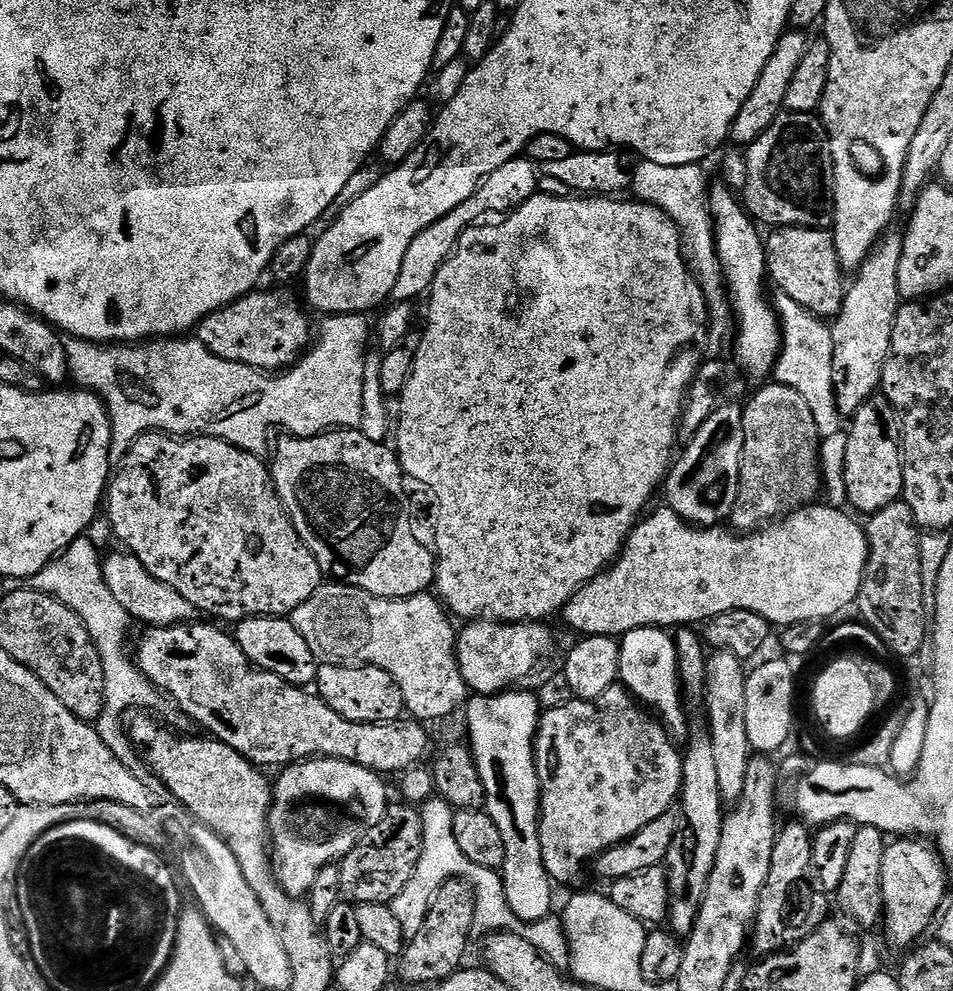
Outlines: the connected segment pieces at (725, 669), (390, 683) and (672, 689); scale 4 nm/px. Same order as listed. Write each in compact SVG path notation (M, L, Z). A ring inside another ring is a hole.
M715 649L709 655L704 706L708 710L708 731L718 773L718 790L728 806L740 801L742 790L746 790L746 770L752 757L746 729L746 680L745 665L736 655L724 649Z
M320 664L316 669L314 688L325 700L326 705L350 722L390 723L399 721L406 712L402 690L398 690L398 682L394 682L394 678L386 674L386 670L378 670L374 666L347 668L346 666Z
M639 628L630 630L620 640L620 678L641 705L647 706L666 725L673 737L687 737L690 732L684 717L684 704L680 677L676 675L676 642L665 629Z

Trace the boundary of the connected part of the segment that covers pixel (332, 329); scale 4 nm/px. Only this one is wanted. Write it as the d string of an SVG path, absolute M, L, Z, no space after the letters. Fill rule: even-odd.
M358 312L332 314L325 320L328 321L324 324L320 341L318 336L301 356L299 364L279 374L260 372L257 368L218 358L195 338L157 338L119 346L101 346L89 340L68 338L64 341L68 374L77 389L93 392L106 406L112 423L113 461L123 460L134 441L147 432L162 432L177 438L209 436L225 440L243 452L263 457L270 448L268 431L271 428L285 428L285 433L303 437L333 430L359 429L364 367L370 351L370 320Z

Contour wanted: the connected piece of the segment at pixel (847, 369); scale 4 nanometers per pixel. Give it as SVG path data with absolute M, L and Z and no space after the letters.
M885 231L876 241L872 253L864 260L863 266L855 273L856 281L847 285L842 310L831 321L834 338L834 398L841 417L851 418L871 396L881 391L884 382L884 367L890 354L892 327L902 303L898 290L898 266L902 262L904 237L898 231Z

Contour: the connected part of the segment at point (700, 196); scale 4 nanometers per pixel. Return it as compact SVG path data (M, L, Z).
M646 159L639 161L637 168L631 169L631 195L641 204L649 204L662 210L674 222L680 232L680 243L684 245L686 259L692 275L702 290L706 301L706 352L709 357L723 357L724 343L729 343L734 332L734 313L726 287L720 259L716 253L716 227L712 225L712 215L708 205L710 179L700 164L686 166L661 166Z

